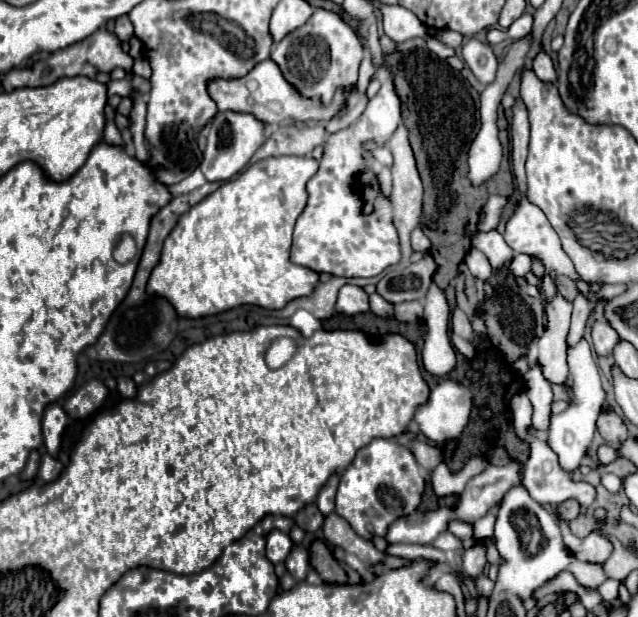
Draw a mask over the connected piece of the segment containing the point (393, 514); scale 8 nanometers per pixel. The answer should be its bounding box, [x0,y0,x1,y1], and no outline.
[335,438,425,540]

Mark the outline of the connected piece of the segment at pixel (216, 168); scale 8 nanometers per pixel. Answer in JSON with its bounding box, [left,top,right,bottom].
[201,112,265,182]

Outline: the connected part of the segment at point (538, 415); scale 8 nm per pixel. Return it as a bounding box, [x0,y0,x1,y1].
[523,364,553,430]

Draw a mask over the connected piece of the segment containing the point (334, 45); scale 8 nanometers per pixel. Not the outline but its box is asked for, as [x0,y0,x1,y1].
[271,8,363,104]

